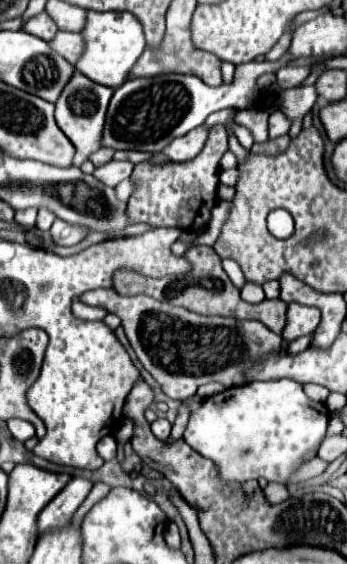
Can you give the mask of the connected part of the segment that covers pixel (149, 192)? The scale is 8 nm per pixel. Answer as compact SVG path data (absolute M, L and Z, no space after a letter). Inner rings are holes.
M221 126L221 130L211 130L205 148L193 160L179 162L179 164L165 164L165 166L137 164L133 174L139 180L137 180L135 194L129 198L129 220L133 224L147 222L151 226L177 226L181 230L201 230L201 228L205 228L209 224L209 220L211 220L211 210L218 201L219 160L221 160L221 156L225 152L227 152L227 132L225 132L225 126Z

